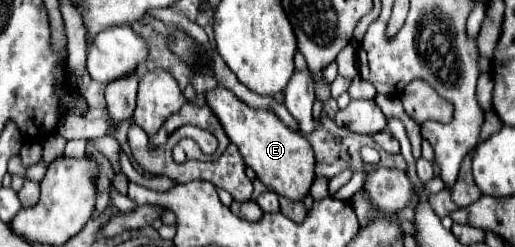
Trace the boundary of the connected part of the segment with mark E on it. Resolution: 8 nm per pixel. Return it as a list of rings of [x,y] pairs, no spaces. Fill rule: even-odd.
[[[225,87],[209,91],[207,103],[221,121],[231,143],[239,147],[245,163],[257,173],[259,181],[265,187],[269,187],[277,195],[287,197],[289,201],[303,201],[309,195],[309,189],[315,179],[315,155],[303,135],[287,129],[275,113],[245,105]]]

